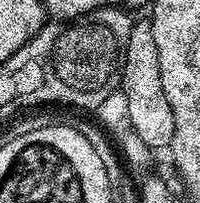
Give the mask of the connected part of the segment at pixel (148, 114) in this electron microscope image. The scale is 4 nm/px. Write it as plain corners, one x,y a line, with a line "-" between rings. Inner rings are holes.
149,19
134,20
128,34
128,46
122,52
120,96
126,99
126,116
130,119
129,131
140,136
143,149
165,149
174,133
172,108
164,98
164,82
160,82
160,54
156,50
156,38
152,34

